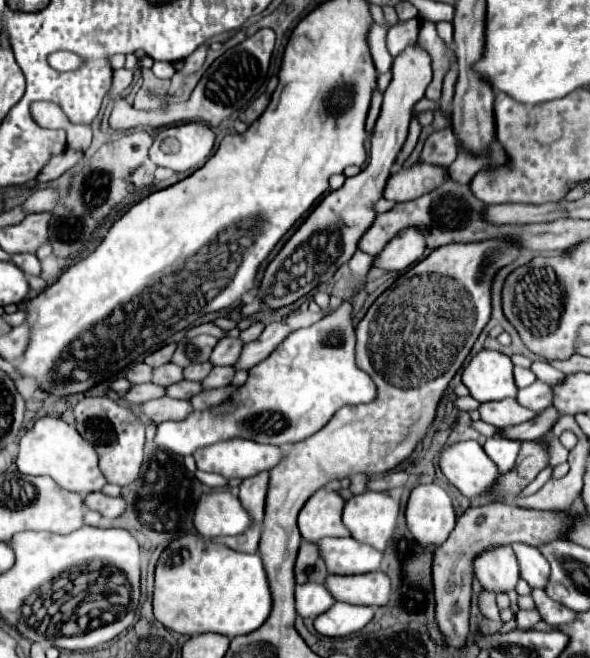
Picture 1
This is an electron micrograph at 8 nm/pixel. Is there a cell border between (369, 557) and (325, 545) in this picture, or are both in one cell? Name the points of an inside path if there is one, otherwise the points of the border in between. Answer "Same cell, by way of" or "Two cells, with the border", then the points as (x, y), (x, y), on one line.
Same cell, by way of (352, 550)

